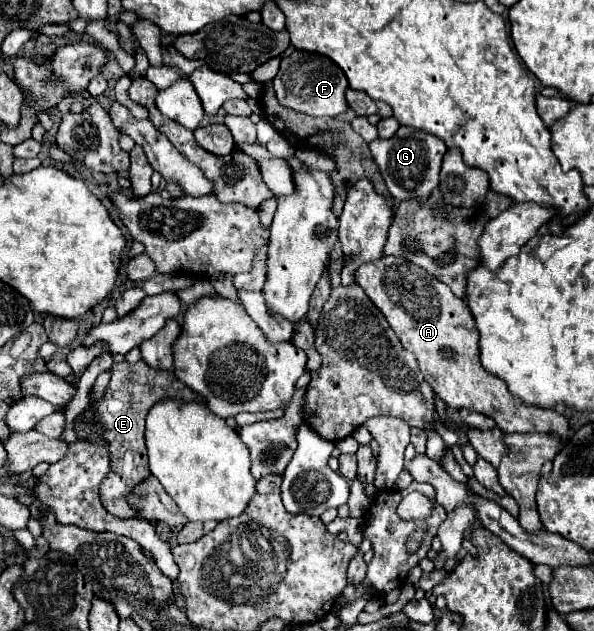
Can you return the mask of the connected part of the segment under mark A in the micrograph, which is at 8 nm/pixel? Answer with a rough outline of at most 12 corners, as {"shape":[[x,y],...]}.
{"shape":[[405,257],[355,281],[447,407],[503,433],[569,423],[483,369],[471,311]]}

